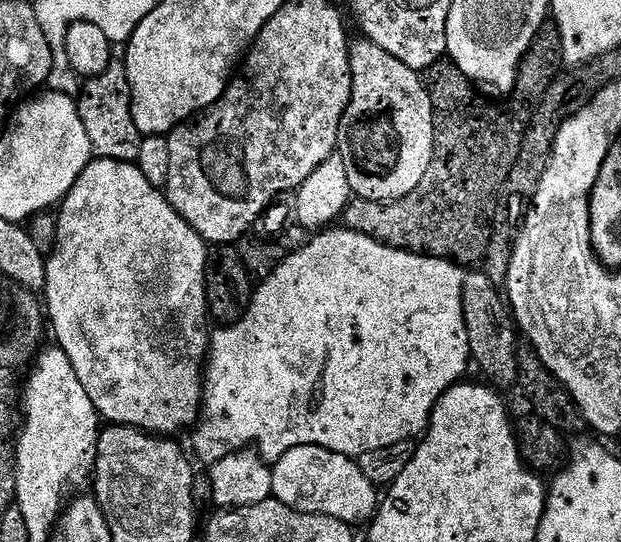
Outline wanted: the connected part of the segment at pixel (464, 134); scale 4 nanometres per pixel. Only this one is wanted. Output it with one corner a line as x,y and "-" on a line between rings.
539,27
532,46
518,66
518,80
514,83
514,91
501,102
487,102
482,98
474,100
475,89
469,78
449,59
443,58
426,69
424,83
434,111
434,153
428,166
428,174
420,178
420,186
416,186
412,194
399,200
391,200
385,206
377,200
351,199
344,213
345,227
365,236
374,236
388,246
402,248
406,252
452,260
459,266
481,265
485,261
492,234
500,186
504,186
504,180
508,178
509,171
520,154
520,146
524,142
535,103
546,93
548,86
560,72
560,34
557,27
549,27

